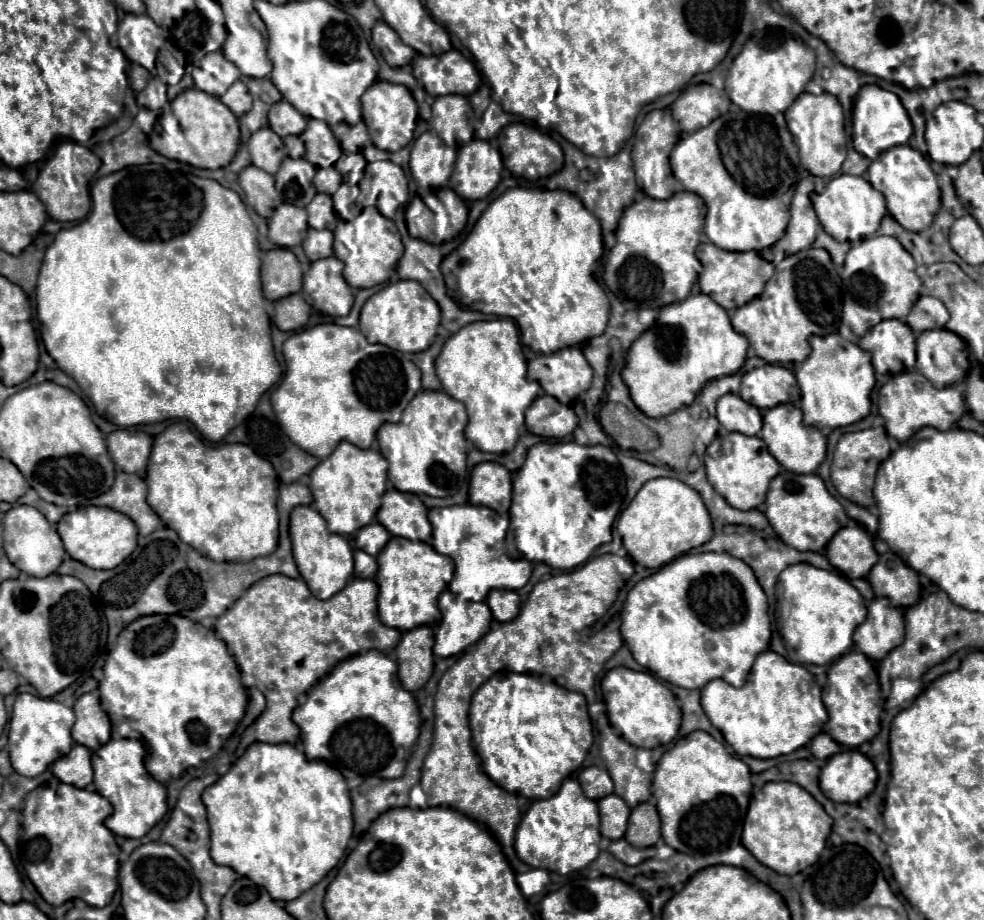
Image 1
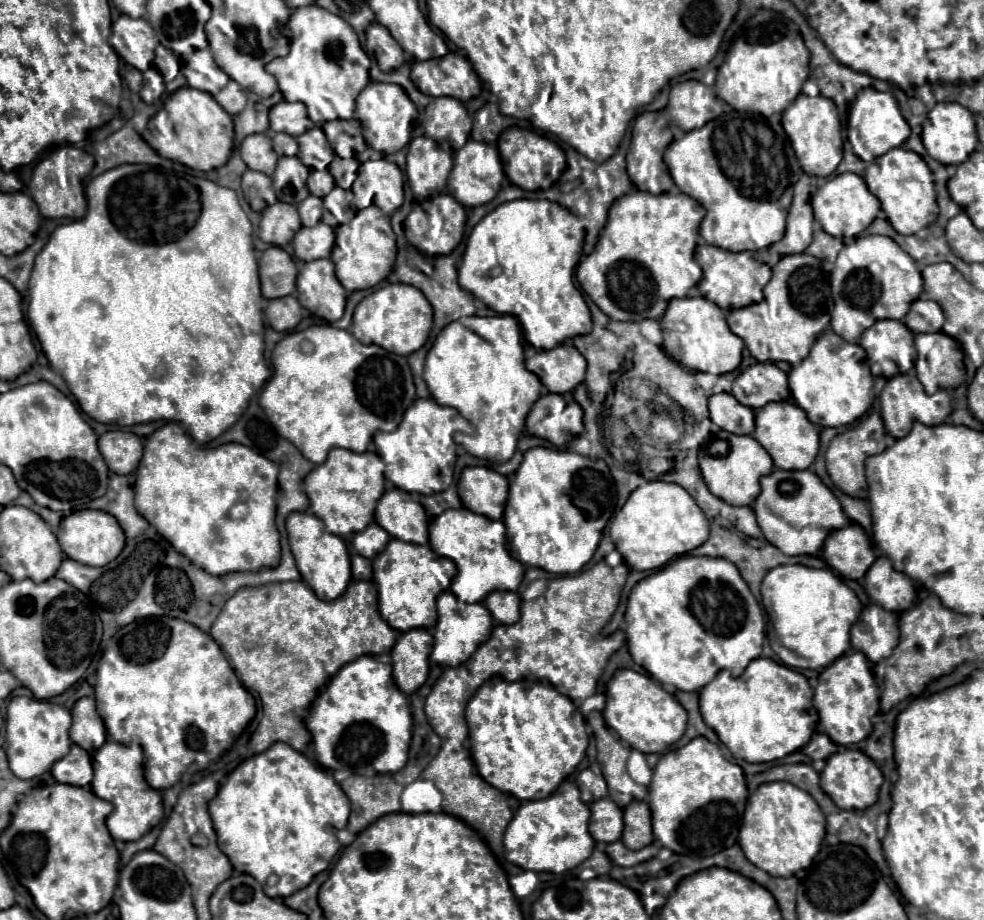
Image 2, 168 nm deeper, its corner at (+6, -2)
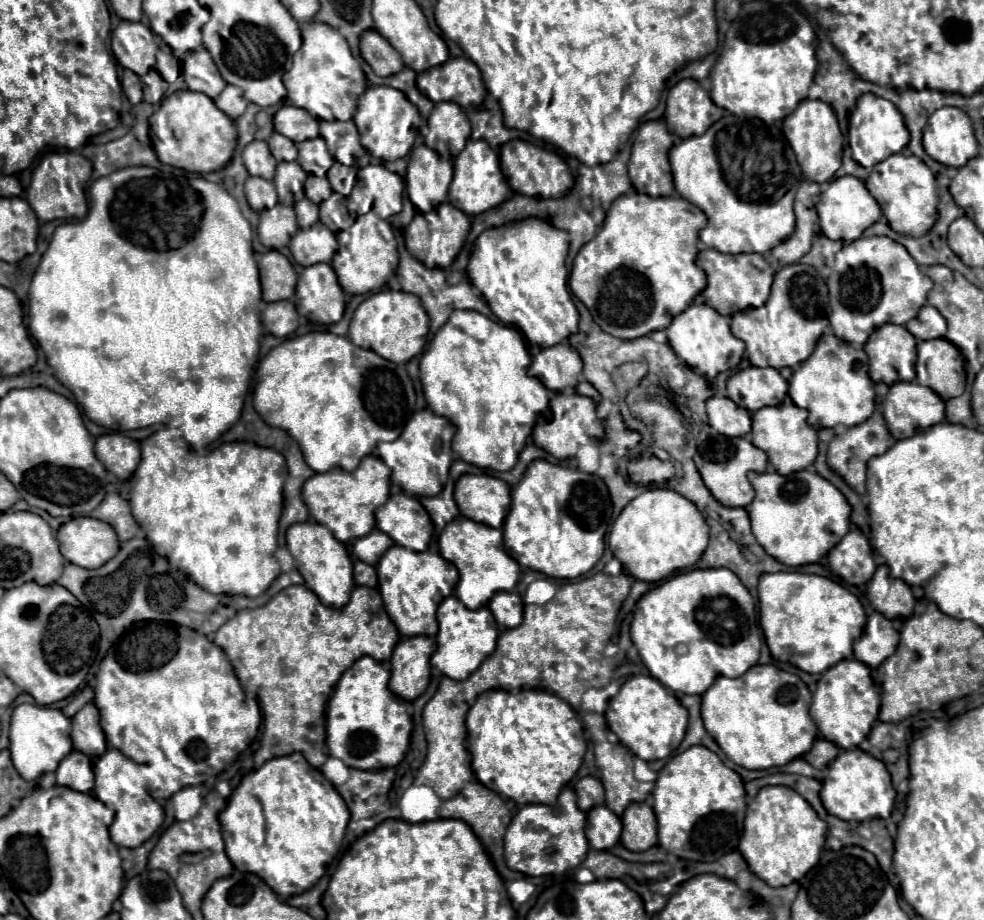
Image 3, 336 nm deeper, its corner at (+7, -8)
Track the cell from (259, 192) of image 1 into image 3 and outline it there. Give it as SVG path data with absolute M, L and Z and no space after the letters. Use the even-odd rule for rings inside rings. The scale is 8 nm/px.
M249 177L245 181L245 195L255 211L271 209L277 203L277 191L273 181L267 181L263 177Z

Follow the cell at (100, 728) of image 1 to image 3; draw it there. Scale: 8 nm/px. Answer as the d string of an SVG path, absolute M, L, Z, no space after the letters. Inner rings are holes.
M87 703L73 719L73 747L93 759L101 757L107 751L105 733L99 725L99 711L93 703Z

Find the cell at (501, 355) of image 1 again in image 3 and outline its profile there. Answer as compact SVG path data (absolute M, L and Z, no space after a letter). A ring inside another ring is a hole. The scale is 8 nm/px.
M453 311L447 323L435 333L419 363L419 377L427 405L433 413L447 417L455 425L453 453L463 461L481 469L509 471L517 463L527 437L531 435L537 417L549 411L549 397L545 385L527 375L531 355L523 335L509 325L495 323L477 311Z

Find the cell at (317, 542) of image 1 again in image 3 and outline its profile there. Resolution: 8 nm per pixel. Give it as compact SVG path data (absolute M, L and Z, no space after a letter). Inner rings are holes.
M311 515L305 523L295 523L287 529L287 549L295 557L297 569L303 575L305 585L313 589L317 597L321 597L323 605L329 605L329 607L345 605L355 587L353 563L347 553L346 544L347 542L337 541L333 533L325 525L319 525L313 521Z

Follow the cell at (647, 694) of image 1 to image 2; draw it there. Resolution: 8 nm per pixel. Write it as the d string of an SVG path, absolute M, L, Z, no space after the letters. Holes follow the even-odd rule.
M618 669L606 685L604 721L620 739L642 753L664 753L686 729L686 711L656 679L632 669Z

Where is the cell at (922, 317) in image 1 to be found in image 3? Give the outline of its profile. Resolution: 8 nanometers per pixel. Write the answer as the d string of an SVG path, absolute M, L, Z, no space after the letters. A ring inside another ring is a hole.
M931 305L921 307L917 317L913 321L909 321L905 327L917 339L937 339L937 337L945 337L945 333L947 333L945 319Z

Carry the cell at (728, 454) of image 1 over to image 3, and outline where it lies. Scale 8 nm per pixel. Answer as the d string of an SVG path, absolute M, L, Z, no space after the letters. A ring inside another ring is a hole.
M715 435L715 437L709 437L705 443L701 443L695 455L695 465L707 489L713 493L713 497L719 503L723 503L725 507L747 507L749 501L753 501L753 487L747 475L749 471L763 473L767 469L767 455L745 437Z

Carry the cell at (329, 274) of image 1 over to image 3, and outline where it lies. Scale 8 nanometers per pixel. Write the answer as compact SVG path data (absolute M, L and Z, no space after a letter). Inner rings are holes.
M321 263L305 267L297 281L295 305L297 313L311 321L323 325L341 321L345 311L345 295L331 265Z

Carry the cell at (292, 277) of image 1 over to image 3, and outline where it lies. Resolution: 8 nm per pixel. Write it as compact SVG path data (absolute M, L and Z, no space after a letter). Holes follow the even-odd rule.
M267 251L259 257L259 275L261 275L261 289L263 301L281 301L291 299L295 293L297 273L291 261L279 251Z

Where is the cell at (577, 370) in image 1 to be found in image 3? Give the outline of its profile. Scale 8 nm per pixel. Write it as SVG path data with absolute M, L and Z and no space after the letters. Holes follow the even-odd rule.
M567 341L543 349L527 369L531 377L537 377L551 391L575 387L581 371L581 357Z

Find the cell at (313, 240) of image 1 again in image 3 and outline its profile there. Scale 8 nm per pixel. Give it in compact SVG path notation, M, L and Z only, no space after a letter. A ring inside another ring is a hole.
M315 223L309 229L299 229L289 241L289 249L299 265L309 267L315 263L331 263L337 251L337 239L323 223Z

